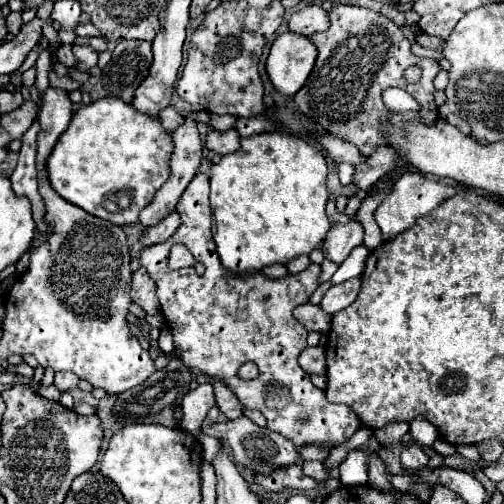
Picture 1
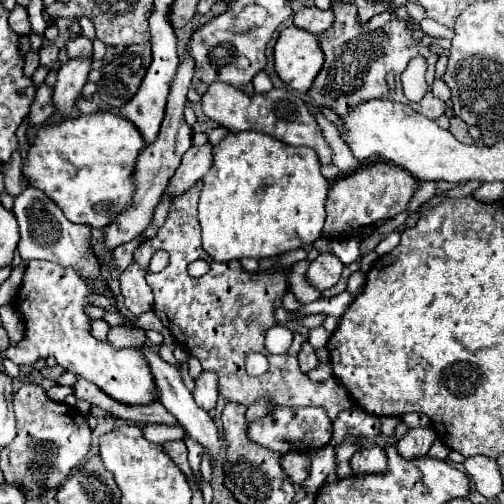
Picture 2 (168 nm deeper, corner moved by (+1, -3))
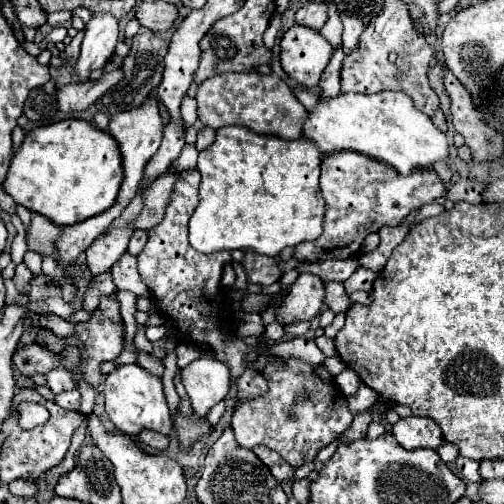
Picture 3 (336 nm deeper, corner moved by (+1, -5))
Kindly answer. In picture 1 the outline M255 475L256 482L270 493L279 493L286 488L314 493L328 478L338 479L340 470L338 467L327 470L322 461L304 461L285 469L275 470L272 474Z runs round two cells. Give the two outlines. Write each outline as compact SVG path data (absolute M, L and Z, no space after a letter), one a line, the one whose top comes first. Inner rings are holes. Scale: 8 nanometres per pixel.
M304 461L301 462L303 472L307 477L313 478L317 483L323 484L330 477L338 479L340 470L338 467L333 470L327 470L322 461Z
M301 463L291 465L285 469L275 470L272 474L256 473L255 475L256 482L270 493L279 493L286 488L314 493L320 486L320 483L304 474Z

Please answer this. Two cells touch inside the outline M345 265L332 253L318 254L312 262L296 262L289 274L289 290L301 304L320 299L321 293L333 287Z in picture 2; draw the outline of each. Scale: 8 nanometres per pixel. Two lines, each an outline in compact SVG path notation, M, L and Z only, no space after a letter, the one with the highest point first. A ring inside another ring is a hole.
M334 252L318 254L318 258L308 264L305 279L319 293L333 287L341 277L342 268L345 267L340 259L334 255Z
M301 260L296 262L288 272L290 280L289 290L301 304L312 303L312 301L317 301L321 297L321 293L308 284L305 279L308 267L308 262Z

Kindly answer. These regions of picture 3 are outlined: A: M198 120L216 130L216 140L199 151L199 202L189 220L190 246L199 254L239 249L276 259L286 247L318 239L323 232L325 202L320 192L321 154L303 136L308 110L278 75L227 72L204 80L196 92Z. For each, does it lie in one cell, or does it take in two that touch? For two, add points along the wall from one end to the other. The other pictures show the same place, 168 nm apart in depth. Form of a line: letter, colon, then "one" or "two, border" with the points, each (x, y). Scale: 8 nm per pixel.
A: two, border (216, 130), (223, 126), (238, 125), (258, 134), (272, 134), (289, 140), (302, 137)

